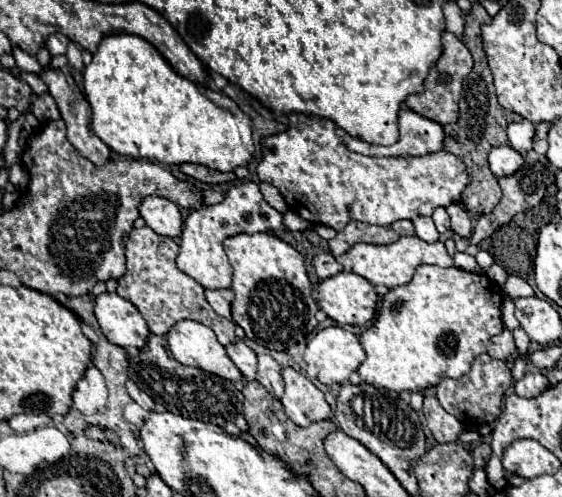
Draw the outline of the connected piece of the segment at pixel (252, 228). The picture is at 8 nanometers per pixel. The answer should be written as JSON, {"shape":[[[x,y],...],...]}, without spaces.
{"shape":[[[239,182],[237,186],[233,186],[227,192],[227,196],[221,204],[199,206],[199,210],[193,210],[189,214],[189,218],[183,224],[177,266],[185,274],[195,278],[207,290],[231,288],[231,264],[223,250],[223,240],[229,236],[235,236],[239,232],[255,234],[255,232],[275,232],[275,230],[285,230],[283,214],[277,212],[275,208],[271,208],[263,200],[259,184]]]}

